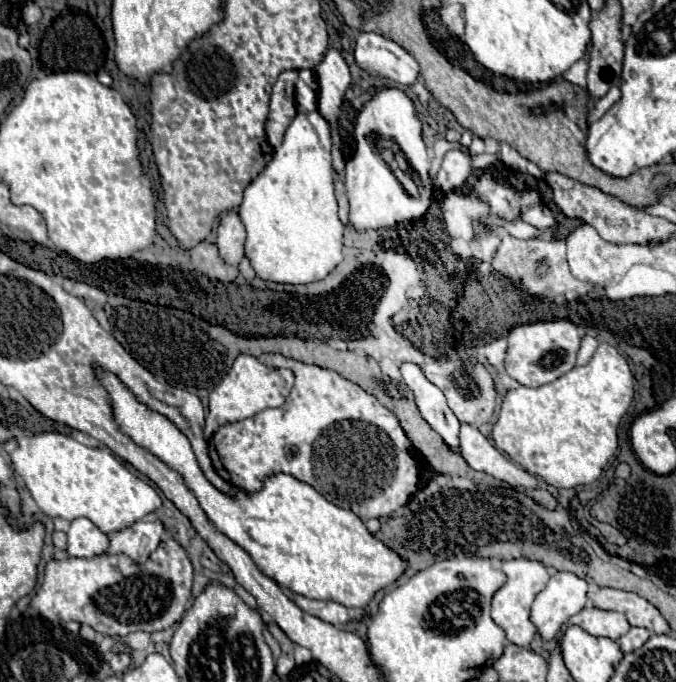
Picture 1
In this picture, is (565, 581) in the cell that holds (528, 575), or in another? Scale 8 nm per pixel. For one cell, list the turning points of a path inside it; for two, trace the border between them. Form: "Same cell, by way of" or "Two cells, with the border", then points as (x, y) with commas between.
Two cells, with the border (537, 638), (537, 628), (535, 628), (535, 625), (529, 618), (530, 609), (536, 595), (539, 595), (540, 591), (547, 587), (551, 570)

